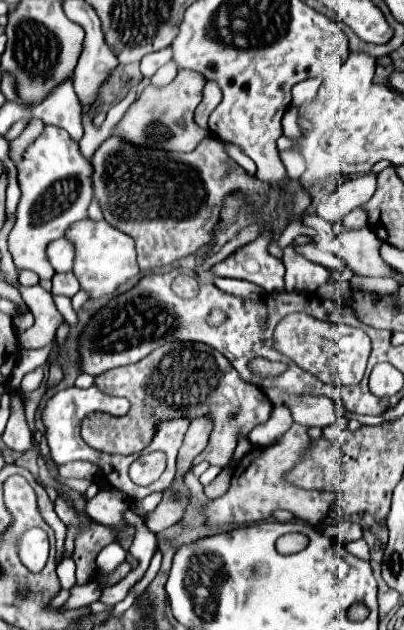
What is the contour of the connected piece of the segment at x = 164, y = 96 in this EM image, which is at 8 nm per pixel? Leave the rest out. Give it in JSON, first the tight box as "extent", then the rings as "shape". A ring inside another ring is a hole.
{"extent":[113,70,209,152],"shape":[[[179,70],[175,80],[167,86],[157,88],[149,84],[125,112],[123,120],[117,124],[113,134],[137,146],[151,146],[169,152],[191,152],[209,134],[193,120],[193,112],[201,102],[201,90],[205,82],[207,80],[197,72]]]}

